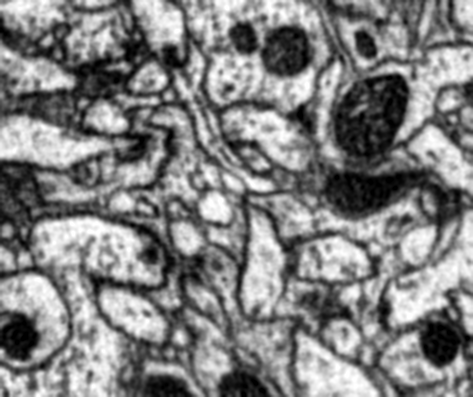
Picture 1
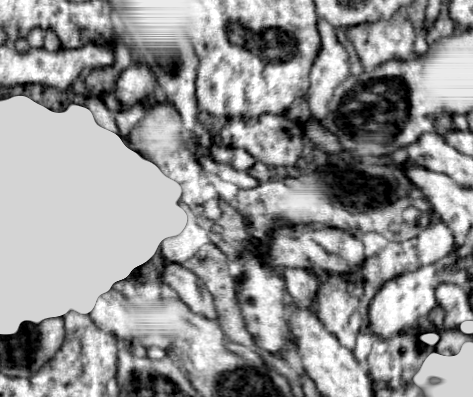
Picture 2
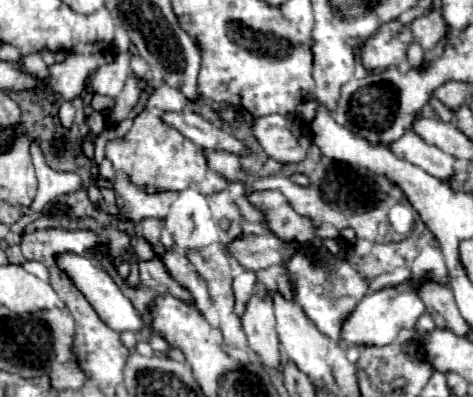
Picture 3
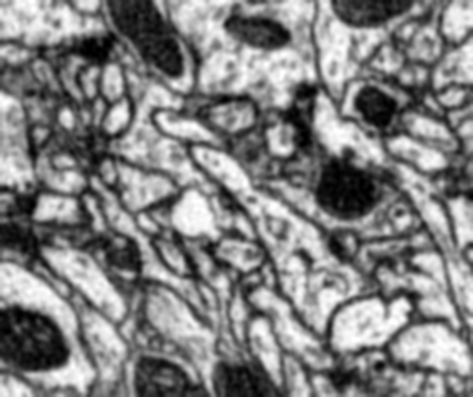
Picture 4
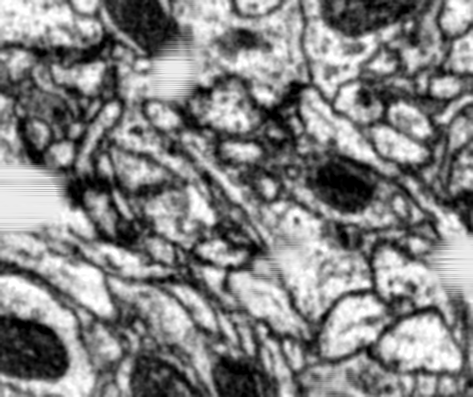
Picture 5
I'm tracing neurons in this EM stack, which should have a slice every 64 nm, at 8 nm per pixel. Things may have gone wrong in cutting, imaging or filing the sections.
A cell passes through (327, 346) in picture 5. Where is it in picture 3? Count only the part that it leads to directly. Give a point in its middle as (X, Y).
(378, 321)

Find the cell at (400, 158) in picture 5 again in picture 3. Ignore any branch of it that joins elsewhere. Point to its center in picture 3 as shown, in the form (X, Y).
(411, 147)

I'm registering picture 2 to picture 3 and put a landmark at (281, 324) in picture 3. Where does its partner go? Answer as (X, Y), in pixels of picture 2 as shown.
(289, 324)

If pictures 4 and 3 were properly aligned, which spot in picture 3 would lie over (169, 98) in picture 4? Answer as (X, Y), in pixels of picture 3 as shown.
(169, 91)

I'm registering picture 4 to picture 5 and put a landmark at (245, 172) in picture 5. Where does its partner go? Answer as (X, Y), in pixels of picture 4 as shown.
(246, 175)

